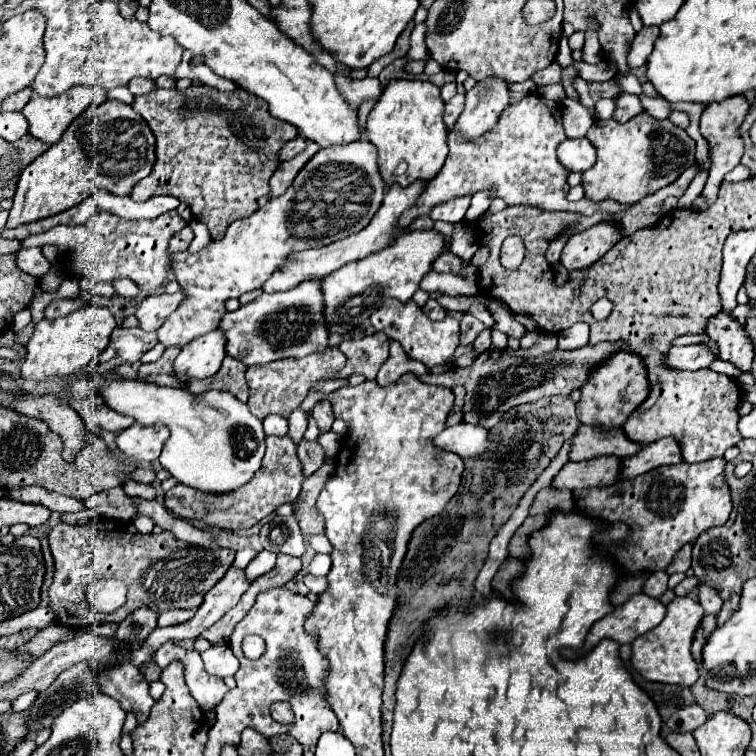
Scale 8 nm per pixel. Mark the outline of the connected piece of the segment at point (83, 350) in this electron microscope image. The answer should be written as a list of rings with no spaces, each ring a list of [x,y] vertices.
[[[84,305],[66,317],[44,319],[36,325],[28,341],[28,357],[22,363],[22,377],[42,381],[46,377],[68,377],[82,367],[86,367],[94,357],[106,351],[110,343],[110,333],[116,327],[112,313],[106,307]]]

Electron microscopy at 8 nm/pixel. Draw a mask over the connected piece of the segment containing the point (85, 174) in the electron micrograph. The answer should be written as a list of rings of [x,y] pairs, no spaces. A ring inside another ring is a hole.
[[[116,99],[92,105],[70,123],[56,145],[24,169],[6,227],[66,211],[98,189],[106,189],[114,195],[130,195],[132,187],[152,171],[154,161],[154,135],[130,105]]]

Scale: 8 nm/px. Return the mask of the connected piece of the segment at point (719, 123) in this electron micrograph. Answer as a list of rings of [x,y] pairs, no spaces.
[[[734,95],[732,99],[724,99],[720,103],[708,103],[704,107],[704,113],[700,117],[700,131],[704,135],[704,139],[708,141],[710,145],[710,177],[702,189],[702,197],[706,199],[706,203],[714,203],[716,201],[720,185],[724,181],[724,175],[728,171],[732,171],[738,163],[740,163],[740,157],[742,157],[742,151],[744,151],[744,145],[742,145],[742,139],[738,133],[738,125],[744,121],[746,113],[750,109],[750,103],[744,95]]]

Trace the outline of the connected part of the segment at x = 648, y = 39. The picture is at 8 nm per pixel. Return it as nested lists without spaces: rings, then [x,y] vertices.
[[[654,25],[652,27],[642,27],[642,31],[636,33],[627,57],[629,67],[640,67],[648,61],[648,55],[652,53],[652,43],[656,41],[658,33],[660,31]]]

